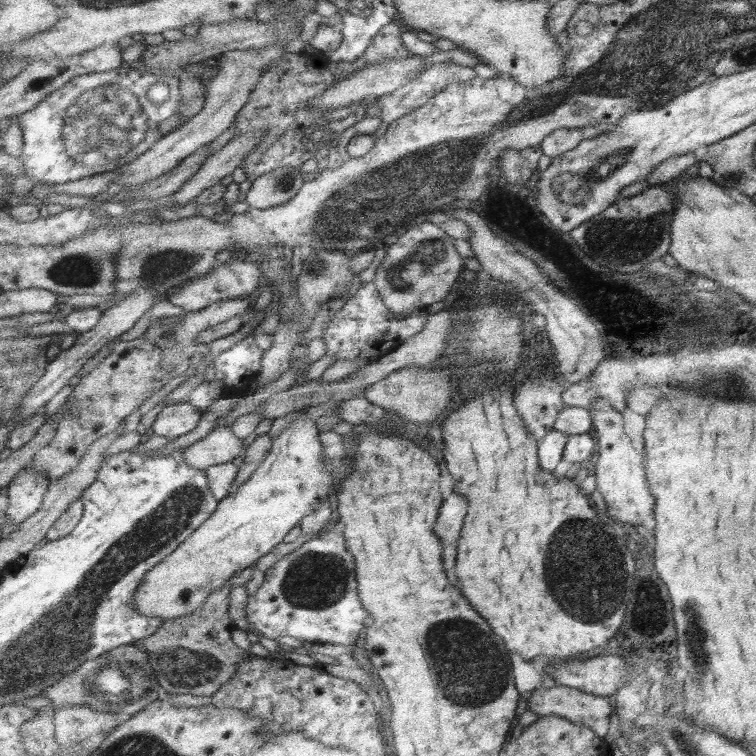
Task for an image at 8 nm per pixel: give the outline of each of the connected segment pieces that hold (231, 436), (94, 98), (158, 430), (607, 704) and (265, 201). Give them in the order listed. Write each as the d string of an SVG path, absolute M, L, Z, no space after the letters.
M232 425L219 427L195 441L183 450L183 457L189 465L199 469L223 464L243 456L247 446L241 437L232 431Z
M121 68L103 72L92 72L72 78L64 87L51 93L32 112L19 116L24 146L21 154L26 174L33 182L66 185L67 182L91 178L92 175L119 171L128 163L146 154L159 140L164 138L158 122L164 122L179 114L184 103L179 89L180 77L163 72L152 74L133 68Z
M188 402L165 406L158 413L151 429L159 436L174 440L177 436L183 436L195 430L201 420L202 412L202 409Z
M556 684L551 688L537 688L530 697L525 697L527 709L537 715L537 718L557 715L570 722L592 727L599 736L607 736L611 716L616 713L617 703L609 696L589 694L587 691L579 690L577 687Z
M281 167L254 181L247 193L247 203L259 209L285 204L299 193L304 183L301 170Z

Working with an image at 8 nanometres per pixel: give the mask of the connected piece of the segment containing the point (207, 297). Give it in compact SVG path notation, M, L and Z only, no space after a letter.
M233 257L231 262L227 262L227 264L218 264L207 276L187 282L185 286L171 294L169 301L185 311L203 310L213 303L255 295L262 284L261 268L257 262L239 260Z

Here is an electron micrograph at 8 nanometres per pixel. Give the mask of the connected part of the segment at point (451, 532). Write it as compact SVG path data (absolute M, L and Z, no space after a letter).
M455 492L443 502L443 514L439 516L437 534L443 538L445 546L461 536L467 512L469 512L469 500L463 494Z

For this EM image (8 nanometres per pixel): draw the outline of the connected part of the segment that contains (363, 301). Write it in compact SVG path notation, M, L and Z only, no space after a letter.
M373 280L360 287L356 294L345 301L341 309L333 313L320 340L326 347L325 354L333 356L336 362L363 358L372 363L379 356L389 354L401 343L407 342L407 338L413 338L419 330L423 330L429 316L429 310L426 312L425 308L415 309L407 316L391 311Z

